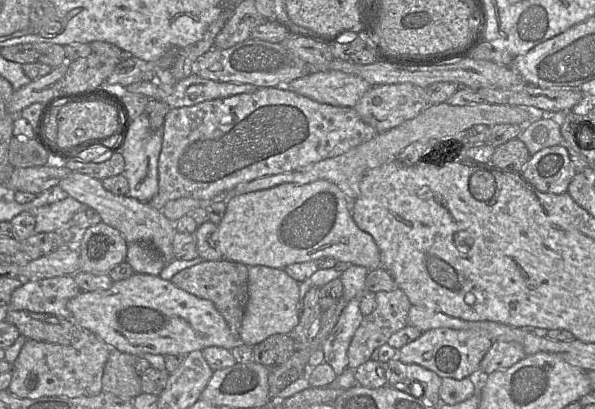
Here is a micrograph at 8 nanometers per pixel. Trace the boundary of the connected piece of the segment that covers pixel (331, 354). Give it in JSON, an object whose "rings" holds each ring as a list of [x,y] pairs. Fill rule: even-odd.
{"rings":[[[357,295],[348,302],[323,342],[324,362],[334,369],[337,376],[348,368],[348,348],[364,317],[360,310],[362,298],[363,296]]]}

